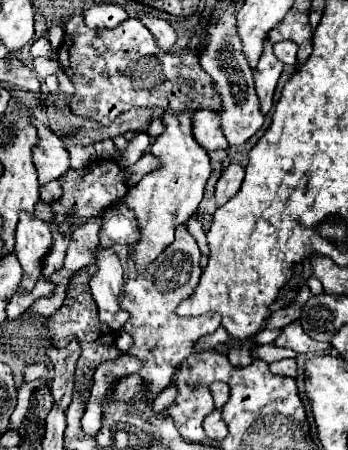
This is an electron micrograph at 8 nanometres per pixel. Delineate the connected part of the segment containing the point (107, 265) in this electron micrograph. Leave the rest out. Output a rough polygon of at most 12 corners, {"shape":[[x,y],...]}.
{"shape":[[114,248],[96,250],[90,290],[100,320],[122,330],[122,264]]}

